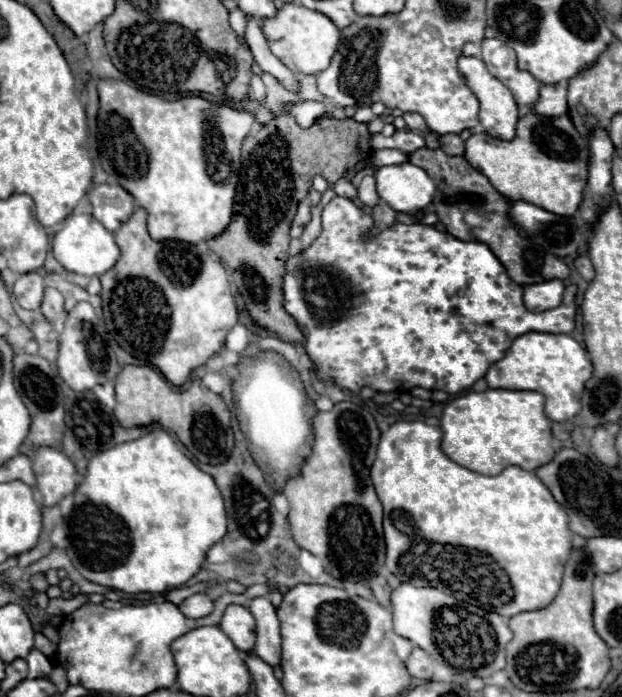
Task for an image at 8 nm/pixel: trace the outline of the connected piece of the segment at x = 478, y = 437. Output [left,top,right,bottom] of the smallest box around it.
[441,390,555,476]

